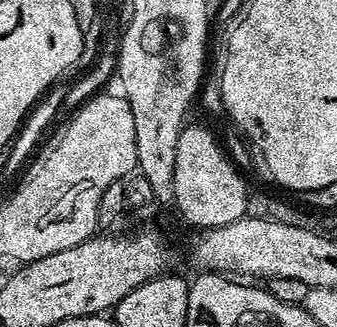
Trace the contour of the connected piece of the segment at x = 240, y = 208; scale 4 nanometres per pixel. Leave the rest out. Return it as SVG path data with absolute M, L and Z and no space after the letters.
M183 125L176 144L173 205L178 206L183 220L190 226L198 226L199 231L220 228L245 218L248 193L245 180L226 159L213 132L202 126L190 125Z

